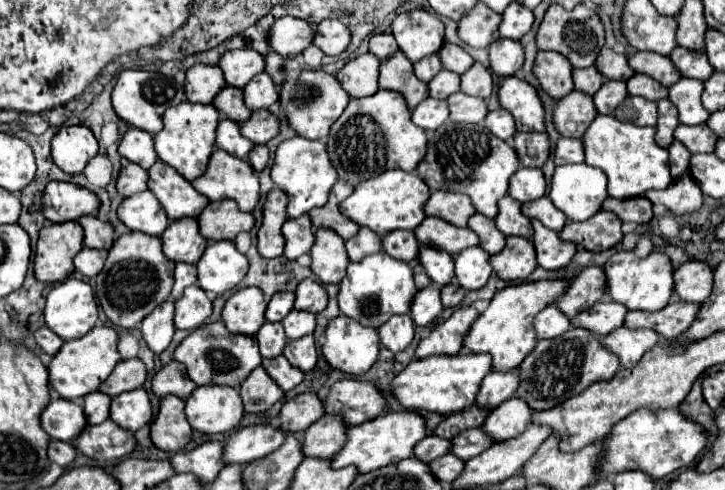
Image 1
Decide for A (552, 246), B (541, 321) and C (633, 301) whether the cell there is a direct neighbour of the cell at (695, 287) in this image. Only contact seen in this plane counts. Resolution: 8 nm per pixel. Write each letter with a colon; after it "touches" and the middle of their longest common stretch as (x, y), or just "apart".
A: apart
B: apart
C: touches (674, 283)

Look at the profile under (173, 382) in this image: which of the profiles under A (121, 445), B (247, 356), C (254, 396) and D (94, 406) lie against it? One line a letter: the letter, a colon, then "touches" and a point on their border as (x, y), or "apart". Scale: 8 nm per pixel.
A: apart
B: touches (185, 371)
C: apart
D: apart

